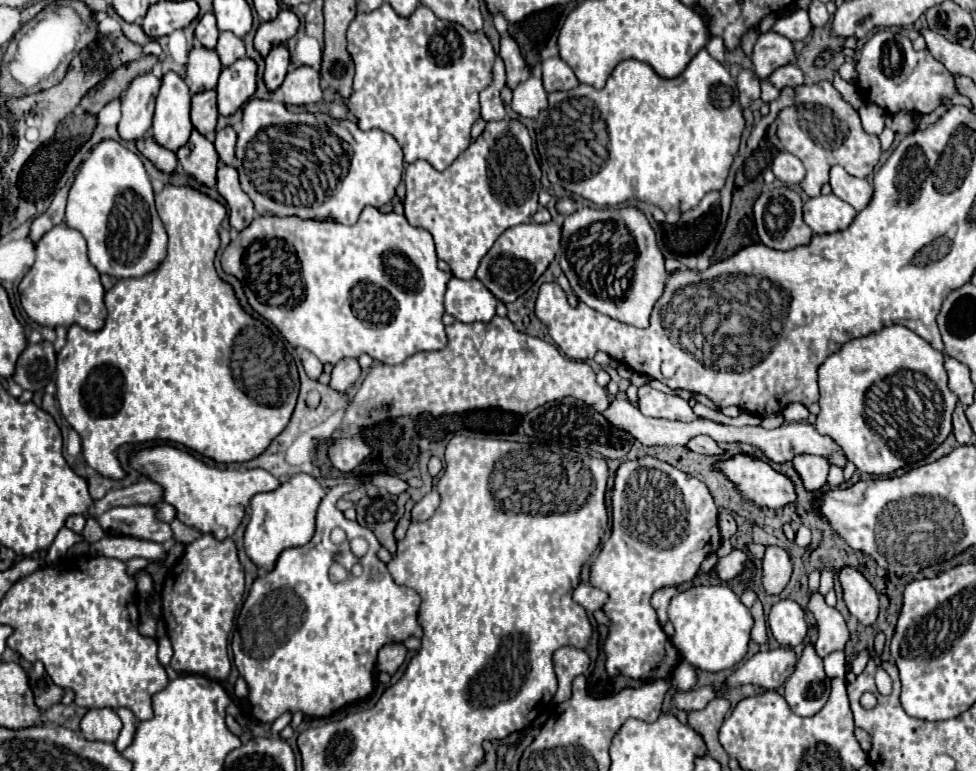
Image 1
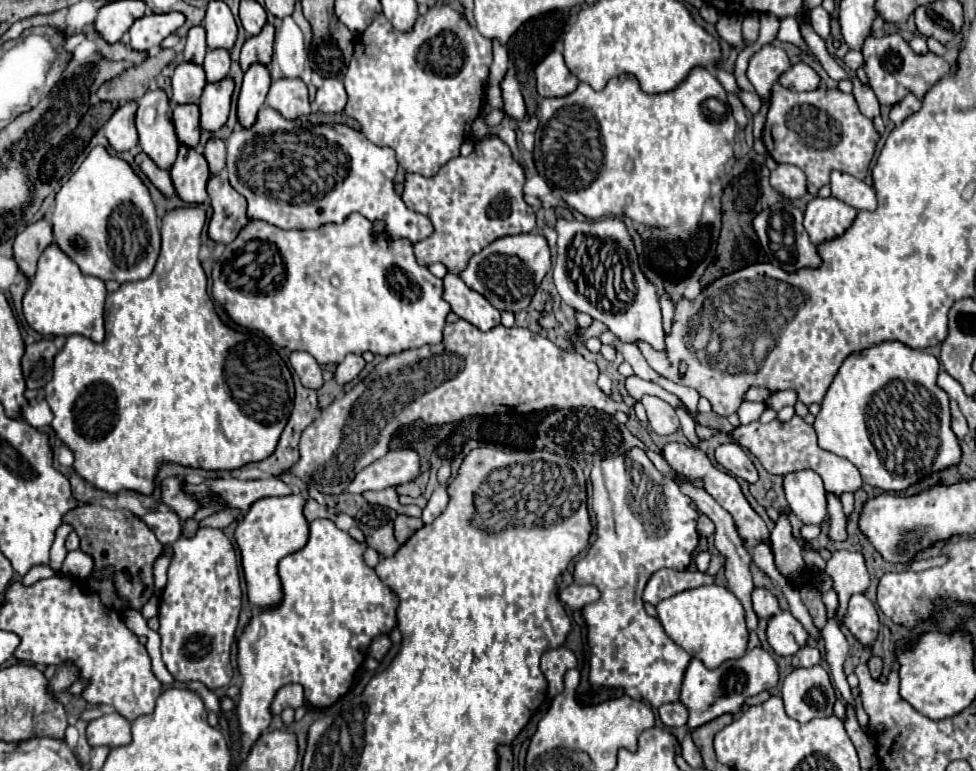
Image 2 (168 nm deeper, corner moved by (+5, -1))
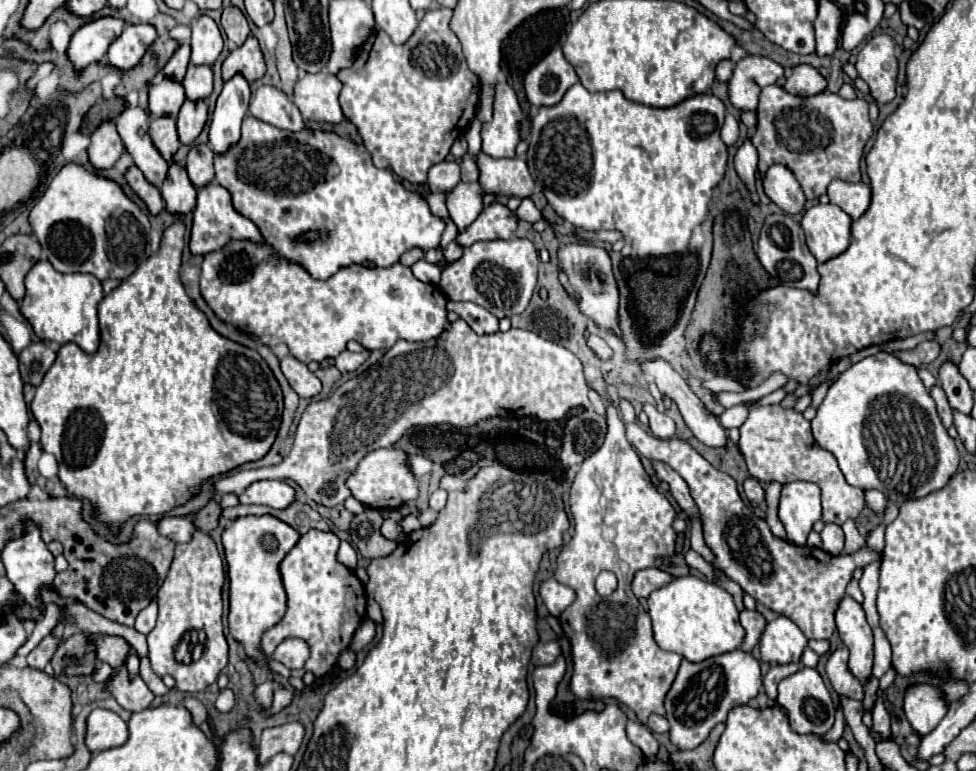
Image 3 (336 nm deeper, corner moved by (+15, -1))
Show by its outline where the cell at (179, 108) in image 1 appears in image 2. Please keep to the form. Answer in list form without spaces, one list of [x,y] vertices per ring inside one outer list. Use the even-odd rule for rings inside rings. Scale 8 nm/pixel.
[[[149,89],[139,99],[135,117],[139,145],[161,169],[171,169],[179,149],[179,141],[175,141],[175,125],[171,125],[171,113],[171,99],[163,89]]]

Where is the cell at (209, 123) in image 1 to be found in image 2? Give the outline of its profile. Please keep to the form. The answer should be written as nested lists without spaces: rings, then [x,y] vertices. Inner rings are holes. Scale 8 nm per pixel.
[[[175,105],[173,107],[173,123],[181,143],[187,147],[195,147],[199,143],[201,125],[199,125],[199,105]]]

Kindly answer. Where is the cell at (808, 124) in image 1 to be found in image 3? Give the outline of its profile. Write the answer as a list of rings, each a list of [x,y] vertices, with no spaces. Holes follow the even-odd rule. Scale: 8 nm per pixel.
[[[769,85],[761,91],[759,97],[759,107],[757,107],[757,133],[751,137],[751,143],[755,145],[759,153],[759,173],[765,175],[765,171],[773,163],[785,165],[795,179],[799,181],[803,193],[807,199],[819,199],[823,193],[827,193],[827,185],[833,179],[849,181],[849,183],[859,183],[861,181],[861,171],[859,163],[863,157],[865,143],[873,135],[873,125],[867,115],[867,101],[865,99],[853,99],[847,101],[835,93],[819,93],[811,97],[799,97],[787,93],[781,85]]]

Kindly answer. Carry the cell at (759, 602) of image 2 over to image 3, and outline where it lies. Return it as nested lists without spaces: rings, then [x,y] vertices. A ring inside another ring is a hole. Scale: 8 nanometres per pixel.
[[[743,611],[741,613],[741,625],[745,629],[745,641],[743,641],[743,651],[751,653],[751,649],[759,643],[761,635],[763,635],[763,629],[765,629],[765,619],[761,613],[757,611]]]

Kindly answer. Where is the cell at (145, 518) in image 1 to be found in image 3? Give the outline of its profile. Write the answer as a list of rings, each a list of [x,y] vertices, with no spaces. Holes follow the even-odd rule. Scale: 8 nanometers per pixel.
[[[163,517],[159,521],[159,531],[161,535],[173,539],[175,543],[185,543],[193,539],[195,533],[195,523],[189,517]]]

